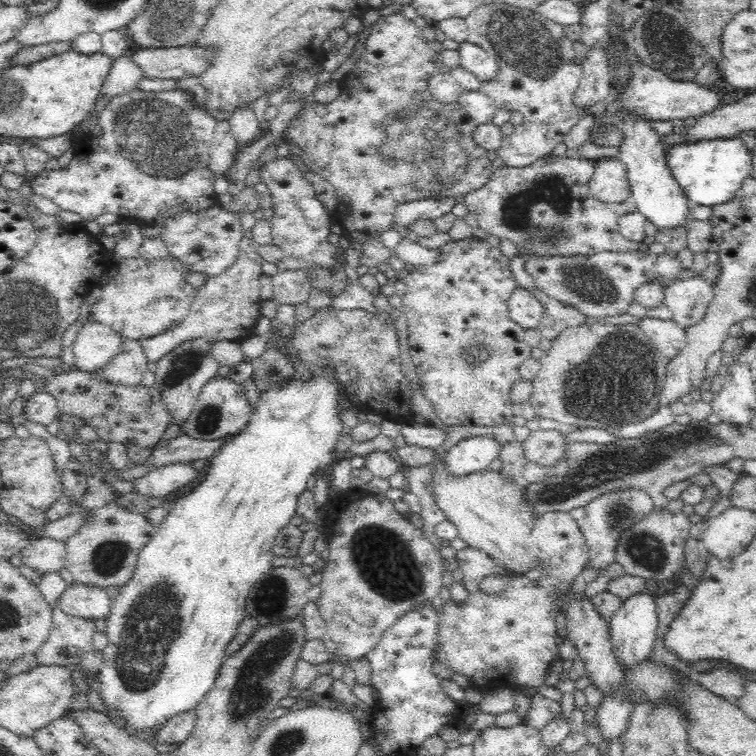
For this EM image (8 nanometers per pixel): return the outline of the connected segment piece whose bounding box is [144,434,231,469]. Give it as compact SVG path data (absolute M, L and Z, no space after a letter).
M183 434L167 442L160 442L144 463L153 465L155 469L170 464L191 464L196 460L214 457L230 440L228 437L206 442Z

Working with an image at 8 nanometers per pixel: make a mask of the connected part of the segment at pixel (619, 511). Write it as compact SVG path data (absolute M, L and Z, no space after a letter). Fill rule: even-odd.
M618 490L618 492L608 492L584 506L586 514L580 523L580 530L586 537L588 543L588 553L590 553L590 563L588 568L606 569L614 563L614 550L620 540L620 534L628 530L632 524L639 523L646 519L654 510L652 498L642 490Z

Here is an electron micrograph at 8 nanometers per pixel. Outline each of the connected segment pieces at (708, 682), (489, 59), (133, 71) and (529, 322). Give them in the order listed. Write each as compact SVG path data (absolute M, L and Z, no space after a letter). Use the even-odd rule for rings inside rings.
M718 668L708 674L700 674L698 683L706 690L732 702L744 696L744 678L724 668Z
M466 41L460 44L458 52L459 65L477 76L482 85L497 78L498 63L494 56L489 55L482 47Z
M121 56L113 60L101 96L112 99L134 91L142 78L142 71L135 66L131 57Z
M520 286L507 300L510 318L524 329L537 329L540 324L543 308L542 303L536 300L528 291Z

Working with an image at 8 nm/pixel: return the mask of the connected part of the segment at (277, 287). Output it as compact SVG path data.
M304 269L278 271L271 276L271 289L278 305L306 303L312 290L310 277Z

